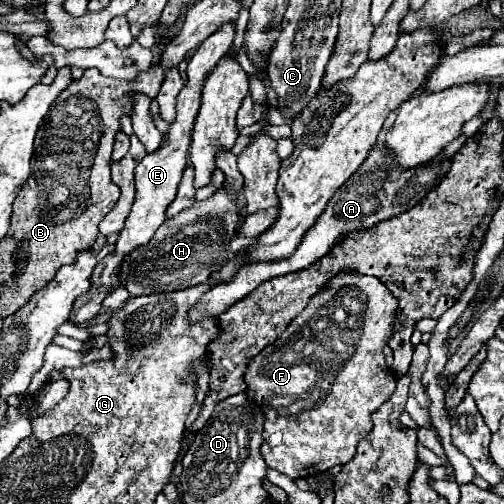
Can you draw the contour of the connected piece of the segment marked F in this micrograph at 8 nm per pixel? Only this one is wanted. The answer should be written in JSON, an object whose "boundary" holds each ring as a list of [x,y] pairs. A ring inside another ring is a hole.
{"boundary":[[[341,270],[321,288],[307,306],[289,322],[285,332],[255,358],[245,370],[247,398],[257,404],[265,416],[261,456],[269,468],[289,478],[311,478],[337,464],[347,464],[361,438],[371,432],[371,414],[393,394],[397,378],[385,364],[383,348],[395,332],[397,298],[375,276]],[[327,324],[337,324],[339,334],[349,334],[349,352],[339,352],[327,332]]]}

